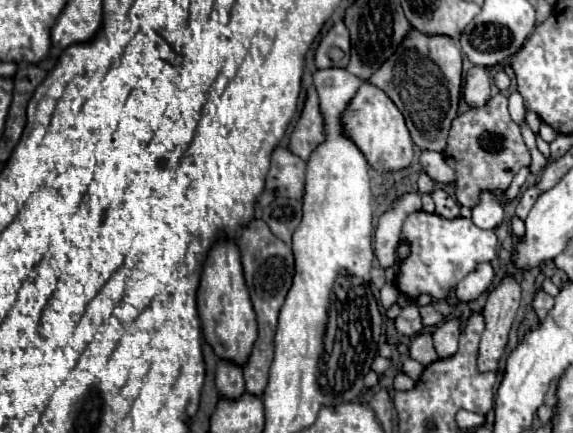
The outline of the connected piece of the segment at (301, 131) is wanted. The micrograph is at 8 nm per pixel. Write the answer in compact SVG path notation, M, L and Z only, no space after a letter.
M309 87L305 107L289 135L289 151L299 155L303 161L307 161L311 151L321 141L323 141L323 117L319 111L319 99L315 87Z

